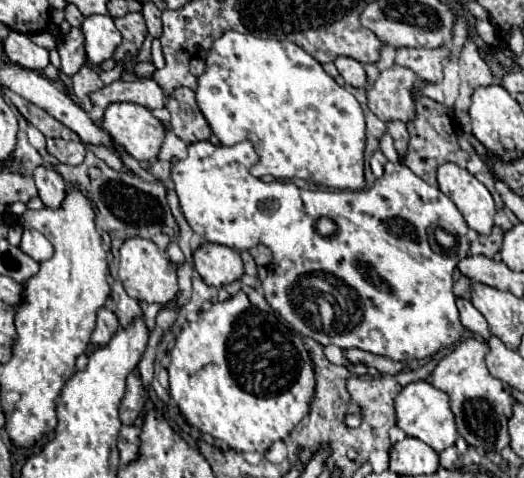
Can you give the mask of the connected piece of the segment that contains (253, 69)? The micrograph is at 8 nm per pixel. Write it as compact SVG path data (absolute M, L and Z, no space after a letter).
M227 30L223 32L223 36L219 40L213 42L211 50L207 52L205 58L205 72L197 78L197 90L195 90L195 98L197 98L197 106L201 110L201 114L205 116L209 128L213 130L213 134L219 138L219 144L223 146L233 146L241 140L249 140L259 156L259 160L251 166L251 174L255 178L261 176L273 176L277 180L287 178L299 178L299 180L307 180L307 182L315 182L327 188L335 188L335 190L363 190L365 188L365 176L363 176L363 152L365 152L365 116L363 110L359 106L359 102L355 100L353 94L349 94L343 86L339 86L323 68L321 64L309 56L301 46L297 46L295 42L289 40L263 40L263 38L255 38L251 34L241 34L235 30Z

